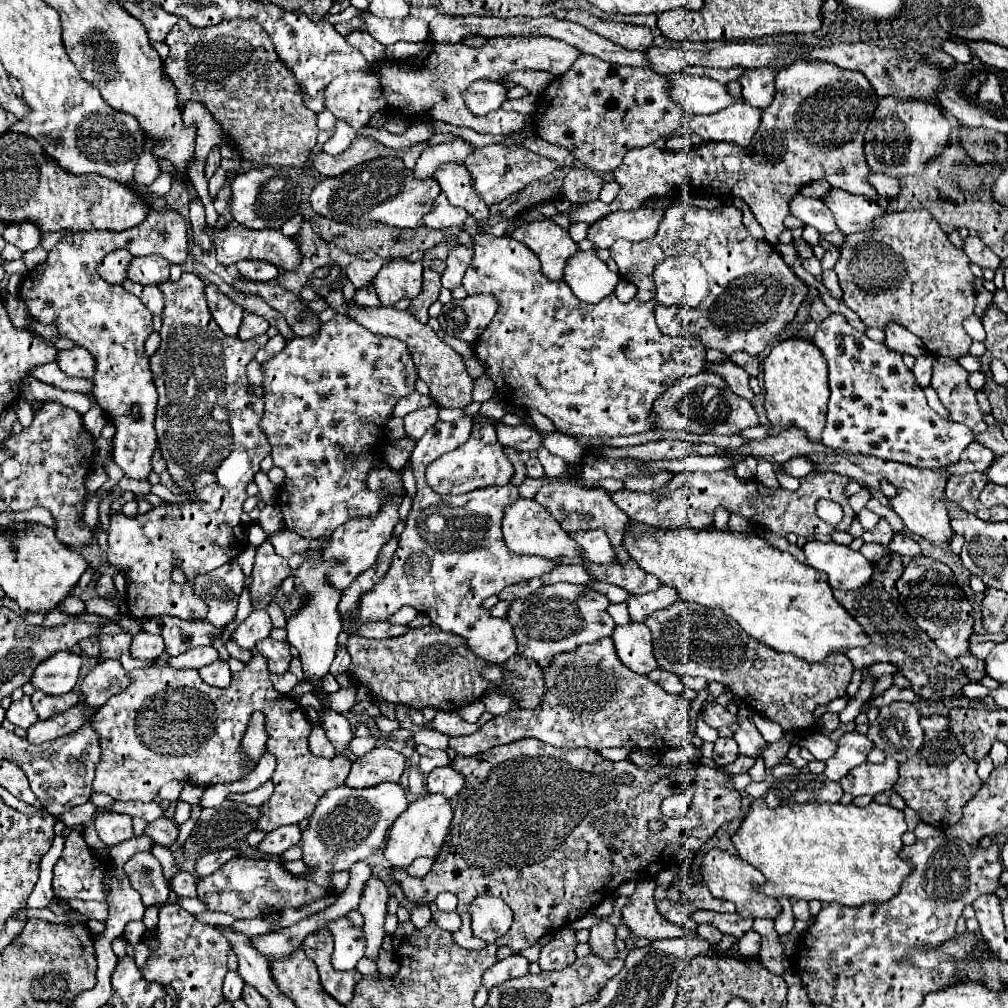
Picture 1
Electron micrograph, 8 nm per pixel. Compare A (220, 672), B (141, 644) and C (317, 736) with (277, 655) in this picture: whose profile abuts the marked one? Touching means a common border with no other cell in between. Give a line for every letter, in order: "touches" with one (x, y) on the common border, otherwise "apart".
A: apart
B: apart
C: apart

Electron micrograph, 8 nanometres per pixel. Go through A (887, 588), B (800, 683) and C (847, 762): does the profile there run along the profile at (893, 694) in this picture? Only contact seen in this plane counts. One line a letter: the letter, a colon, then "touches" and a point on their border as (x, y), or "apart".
A: touches (915, 693)
B: apart
C: apart

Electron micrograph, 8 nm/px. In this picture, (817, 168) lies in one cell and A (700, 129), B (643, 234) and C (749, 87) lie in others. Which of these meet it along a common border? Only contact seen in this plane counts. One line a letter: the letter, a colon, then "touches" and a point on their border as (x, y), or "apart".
A: touches (754, 135)
B: touches (615, 212)
C: touches (774, 93)

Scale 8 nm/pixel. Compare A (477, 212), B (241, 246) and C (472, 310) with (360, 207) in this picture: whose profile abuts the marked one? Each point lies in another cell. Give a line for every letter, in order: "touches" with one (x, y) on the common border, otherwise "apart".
A: touches (438, 183)
B: apart
C: apart

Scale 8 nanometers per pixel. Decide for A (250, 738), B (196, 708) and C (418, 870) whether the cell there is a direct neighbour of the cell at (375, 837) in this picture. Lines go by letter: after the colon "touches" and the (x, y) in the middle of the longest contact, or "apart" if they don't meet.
A: apart
B: touches (322, 796)
C: apart

